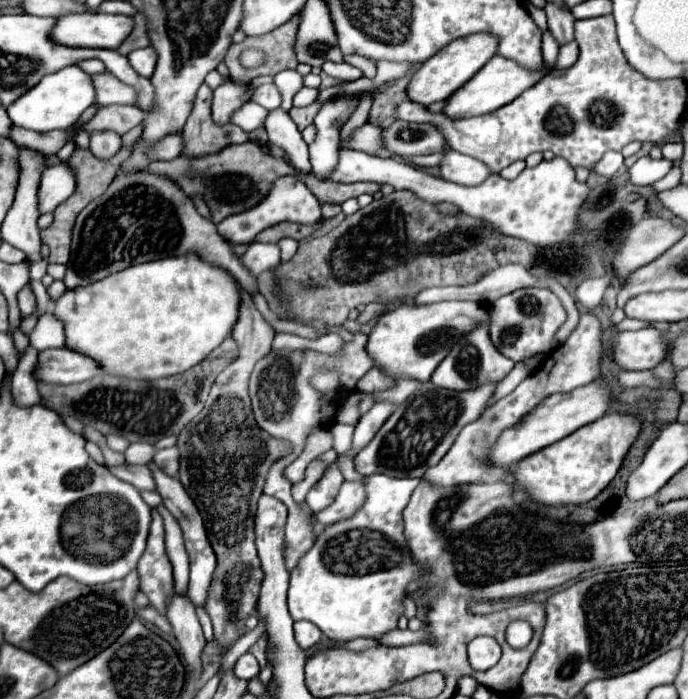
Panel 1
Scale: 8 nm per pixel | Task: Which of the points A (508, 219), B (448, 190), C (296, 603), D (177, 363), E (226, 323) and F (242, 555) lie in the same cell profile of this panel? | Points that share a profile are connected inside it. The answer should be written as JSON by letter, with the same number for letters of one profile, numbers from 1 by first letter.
{"A":1,"B":1,"C":2,"D":3,"E":3,"F":4}

